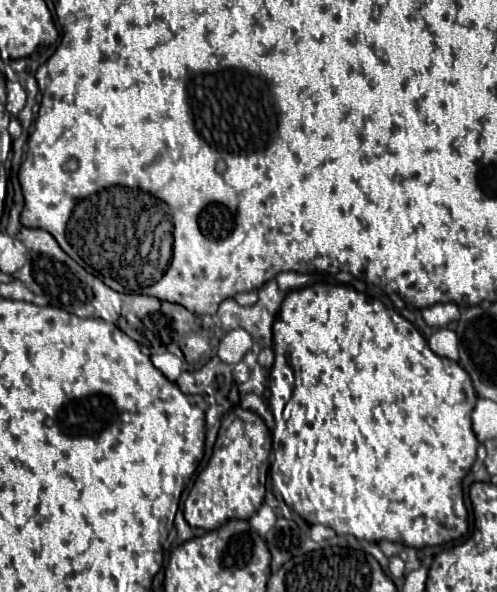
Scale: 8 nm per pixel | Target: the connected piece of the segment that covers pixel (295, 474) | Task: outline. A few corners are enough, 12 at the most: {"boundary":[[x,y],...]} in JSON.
{"boundary":[[352,287],[274,321],[272,489],[310,525],[468,532],[468,373]]}

